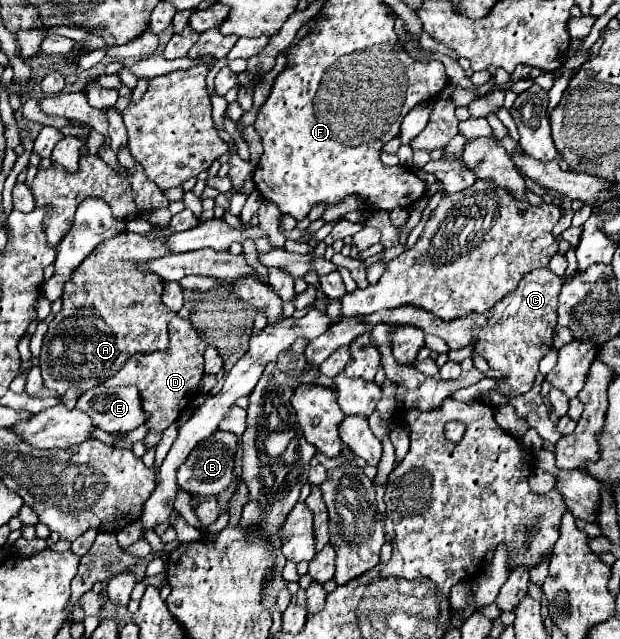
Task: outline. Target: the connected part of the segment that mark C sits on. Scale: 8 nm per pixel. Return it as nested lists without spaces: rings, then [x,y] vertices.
[[[540,268],[528,272],[518,288],[512,294],[506,294],[488,314],[468,314],[468,318],[456,318],[456,322],[440,322],[436,316],[428,314],[428,310],[420,310],[416,306],[400,306],[396,310],[380,310],[376,314],[368,314],[362,318],[352,320],[340,320],[332,324],[320,338],[310,340],[312,358],[308,358],[310,364],[318,366],[328,356],[332,356],[338,348],[348,346],[358,336],[372,330],[372,326],[384,322],[384,324],[412,324],[422,328],[426,334],[436,334],[450,348],[464,348],[468,344],[474,344],[474,352],[478,352],[490,368],[494,368],[498,374],[502,374],[502,394],[512,390],[512,396],[524,394],[534,386],[534,378],[538,374],[538,362],[552,350],[552,332],[556,328],[556,306],[558,306],[558,292],[560,292],[562,280],[550,272],[550,268]]]

